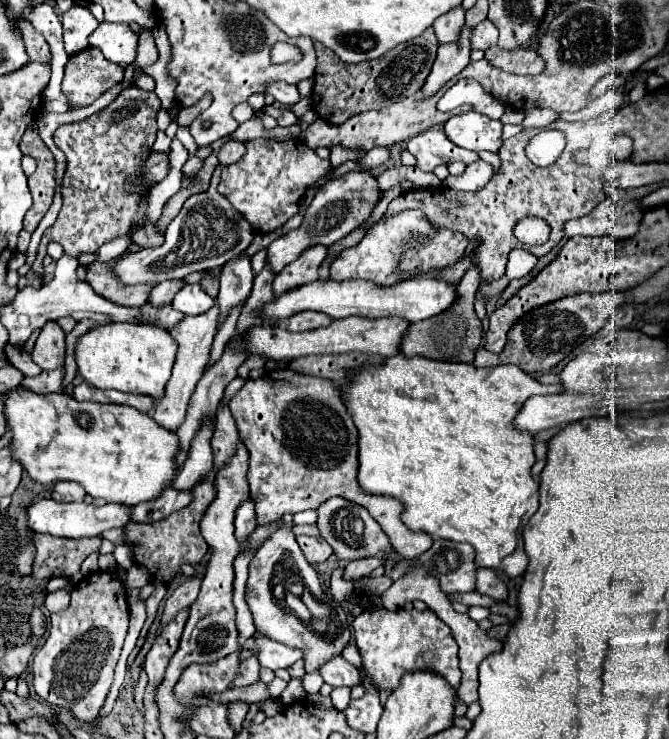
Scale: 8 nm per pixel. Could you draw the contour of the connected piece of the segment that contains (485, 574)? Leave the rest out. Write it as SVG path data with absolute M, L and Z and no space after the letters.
M478 568L476 570L476 592L486 594L494 600L504 600L508 594L506 584L490 568Z

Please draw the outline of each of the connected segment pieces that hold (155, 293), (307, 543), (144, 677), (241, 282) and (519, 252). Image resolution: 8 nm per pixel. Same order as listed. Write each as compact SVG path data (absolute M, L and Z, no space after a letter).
M166 280L166 282L160 282L152 288L150 296L148 296L148 304L150 306L156 306L156 308L162 308L162 306L168 306L174 298L174 294L178 292L178 288L182 288L182 280Z
M296 536L296 538L298 538L298 546L302 548L310 564L320 564L332 556L332 548L330 544L326 544L326 540L312 538L312 536Z
M142 668L140 680L138 680L136 688L134 688L134 702L136 702L136 708L140 710L140 714L144 714L144 712L146 712L146 710L144 710L144 702L142 702L142 698L144 698L144 688L146 688L146 684L148 684L148 674L146 674L146 670Z
M240 254L228 260L220 270L220 292L218 304L222 304L222 320L226 318L228 310L250 296L254 282L254 272L250 266L250 256Z
M522 248L510 250L508 264L506 264L506 276L508 278L522 278L522 276L526 276L534 268L536 260L538 258L534 254L530 254L530 252L522 250Z

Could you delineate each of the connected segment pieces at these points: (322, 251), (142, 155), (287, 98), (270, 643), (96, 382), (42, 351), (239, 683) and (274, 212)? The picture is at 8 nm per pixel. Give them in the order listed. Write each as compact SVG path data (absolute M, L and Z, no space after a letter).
M316 244L308 246L294 262L286 264L274 278L274 294L280 296L286 288L294 288L294 284L308 284L318 278L318 268L326 258L326 246Z
M138 86L124 88L120 96L104 110L86 120L64 124L54 132L54 144L66 154L66 174L62 182L62 210L56 222L44 232L38 258L32 270L42 276L42 258L46 256L48 242L60 242L68 256L78 258L86 252L96 252L102 244L118 238L132 236L136 246L160 246L162 232L158 224L146 222L150 190L154 184L144 186L140 192L130 192L132 186L142 184L144 166L156 142L156 112L160 98L156 92L146 92Z
M270 82L270 84L266 84L264 94L272 94L276 98L276 102L282 102L282 104L296 104L300 100L300 94L298 94L296 86L286 84L286 82Z
M256 632L256 636L258 636L256 652L258 652L260 664L270 668L270 670L288 668L290 664L294 664L296 660L302 658L302 650L300 648L288 648L286 644L276 642L272 638L266 638L260 632Z
M118 322L96 326L82 334L76 342L74 358L78 364L78 372L94 388L112 388L130 394L150 394L154 398L162 398L164 386L170 380L176 348L178 346L174 344L172 336L162 328Z
M50 320L42 332L40 338L32 350L32 360L42 368L42 370L52 370L64 364L64 352L66 352L66 344L64 344L64 330L60 328L60 324L56 320Z
M256 655L240 661L238 676L232 682L232 689L251 685L259 680L260 664Z
M258 138L246 142L248 152L236 164L230 164L222 170L218 192L228 198L228 202L250 222L256 232L272 232L280 228L290 216L298 212L298 204L314 182L324 178L330 172L330 160L322 160L314 150L306 148L300 140L266 140Z

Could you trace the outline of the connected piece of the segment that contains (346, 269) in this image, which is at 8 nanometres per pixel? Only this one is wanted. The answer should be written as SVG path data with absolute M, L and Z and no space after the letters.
M418 210L400 212L388 220L374 224L360 244L342 252L330 266L332 280L362 278L374 284L398 284L414 274L422 274L430 268L442 268L464 256L468 238L450 232L448 228L434 228L426 216Z

